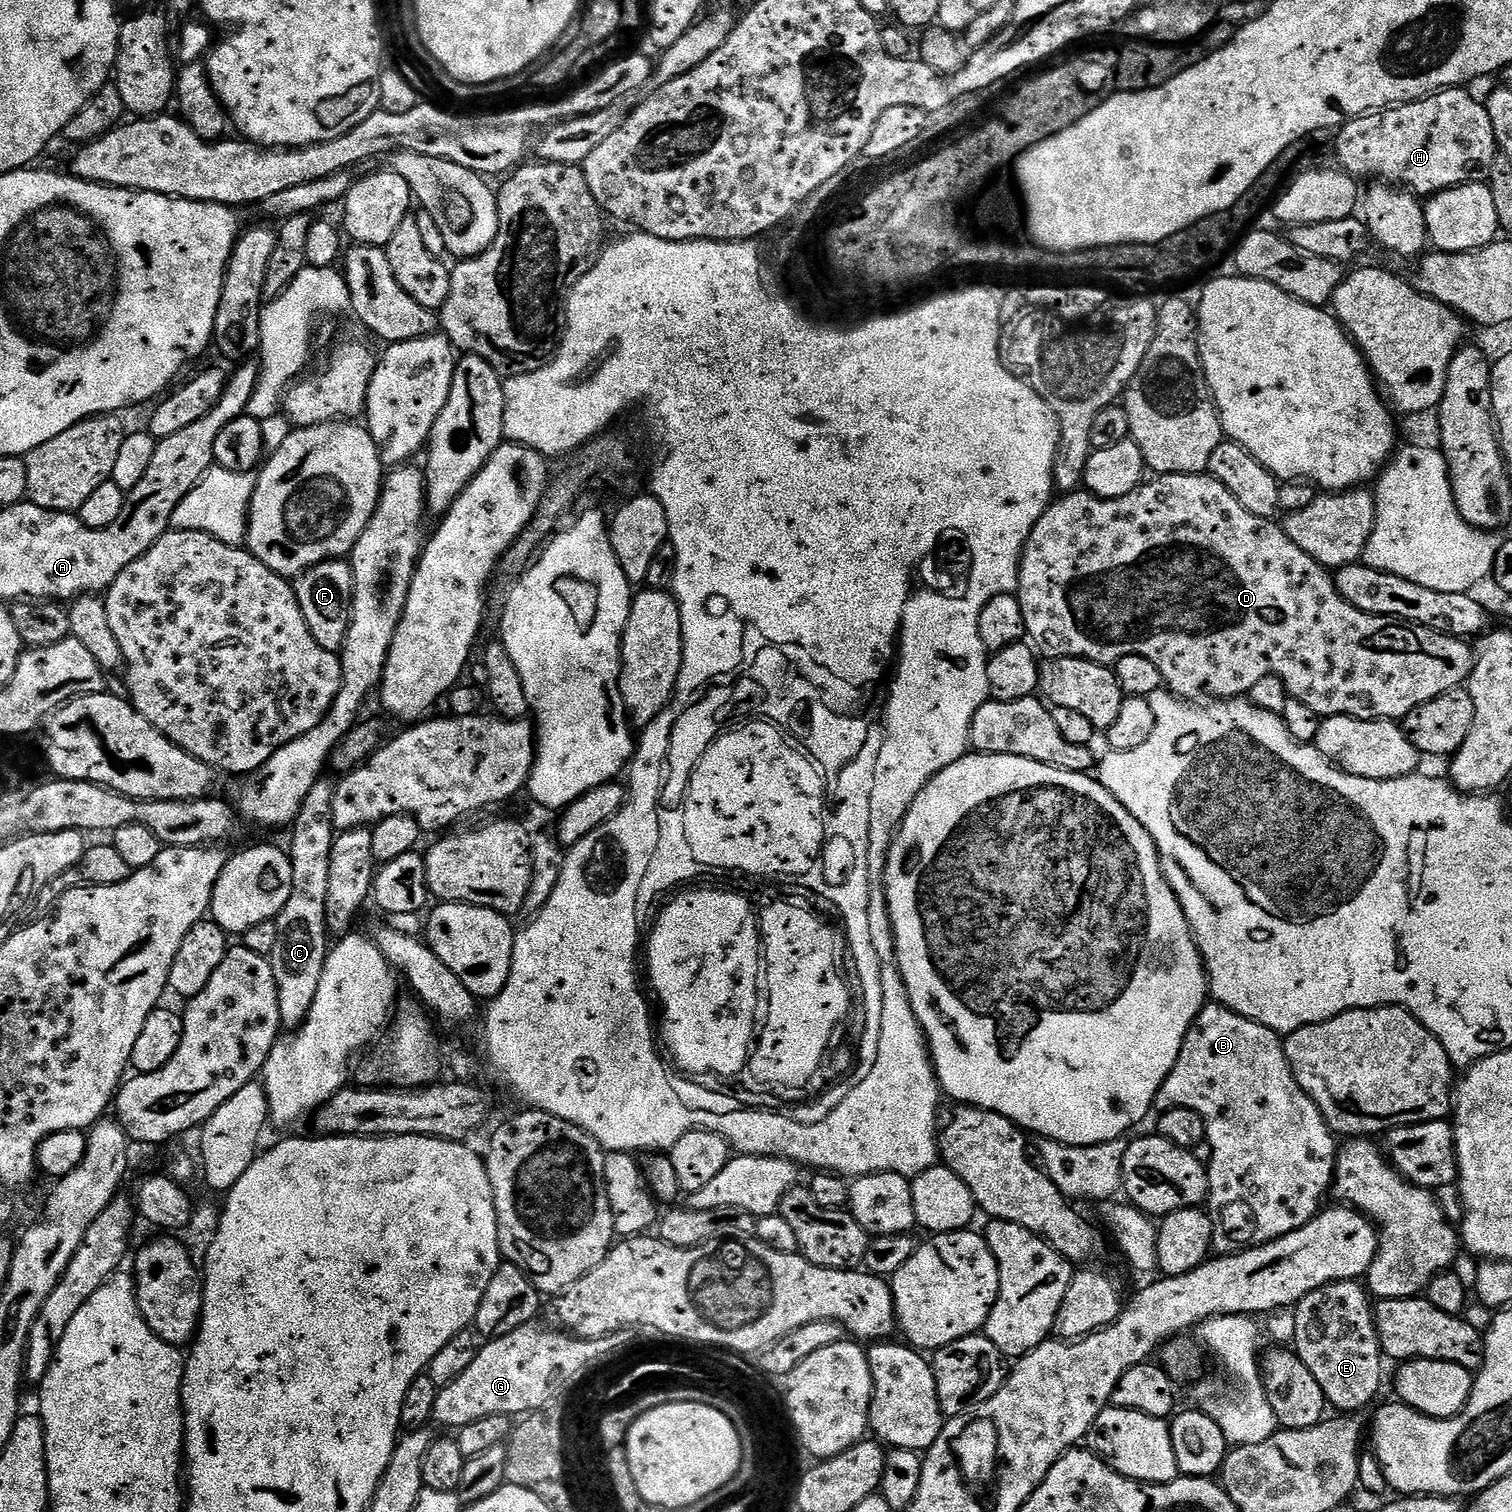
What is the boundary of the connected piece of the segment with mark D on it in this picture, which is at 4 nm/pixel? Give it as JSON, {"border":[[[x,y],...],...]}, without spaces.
{"border":[[[1160,474],[1152,479],[1156,480],[1150,481],[1151,479],[1149,479],[1147,482],[1141,483],[1140,487],[1130,490],[1130,494],[1126,494],[1122,498],[1114,498],[1113,500],[1104,500],[1101,496],[1096,496],[1093,492],[1087,490],[1077,490],[1061,495],[1059,498],[1053,499],[1052,503],[1048,505],[1048,508],[1042,514],[1042,518],[1038,518],[1034,530],[1030,530],[1030,538],[1026,542],[1024,554],[1020,558],[1020,587],[1018,595],[1020,597],[1020,605],[1022,606],[1022,614],[1026,618],[1027,639],[1031,641],[1035,651],[1041,657],[1073,656],[1074,658],[1093,660],[1099,664],[1112,666],[1115,665],[1116,661],[1126,658],[1130,654],[1138,654],[1142,658],[1150,658],[1150,662],[1154,662],[1154,666],[1158,666],[1158,674],[1162,674],[1168,691],[1179,696],[1181,700],[1191,700],[1193,702],[1215,702],[1218,700],[1244,698],[1247,697],[1250,689],[1261,678],[1277,676],[1278,678],[1282,678],[1282,682],[1286,686],[1291,699],[1298,702],[1306,702],[1306,706],[1310,706],[1310,710],[1314,710],[1321,718],[1326,716],[1353,716],[1359,720],[1391,720],[1393,722],[1403,721],[1404,716],[1410,714],[1410,710],[1422,706],[1422,702],[1430,702],[1434,698],[1446,694],[1451,688],[1461,687],[1467,681],[1468,675],[1472,673],[1474,648],[1467,639],[1459,636],[1447,636],[1441,632],[1435,632],[1432,628],[1427,628],[1424,624],[1397,620],[1395,616],[1366,614],[1362,610],[1350,606],[1350,602],[1346,602],[1338,594],[1333,573],[1329,569],[1325,568],[1324,565],[1317,562],[1314,558],[1310,558],[1310,554],[1306,554],[1306,550],[1302,550],[1302,546],[1294,546],[1294,542],[1284,533],[1283,527],[1275,519],[1267,520],[1266,518],[1258,518],[1258,514],[1250,514],[1250,510],[1246,510],[1246,506],[1242,506],[1238,502],[1238,498],[1234,498],[1234,494],[1230,494],[1230,490],[1226,490],[1226,486],[1222,486],[1222,482],[1218,482],[1213,476],[1207,474],[1174,474],[1173,476]]]}

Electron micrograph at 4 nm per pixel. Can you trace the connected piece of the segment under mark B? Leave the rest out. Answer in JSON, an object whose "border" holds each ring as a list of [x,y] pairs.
{"border":[[[1209,1002],[1196,1015],[1196,1021],[1190,1026],[1186,1038],[1182,1042],[1182,1050],[1178,1054],[1178,1062],[1174,1070],[1162,1082],[1162,1086],[1156,1095],[1155,1107],[1163,1110],[1165,1108],[1189,1108],[1198,1114],[1202,1114],[1206,1126],[1206,1139],[1214,1150],[1214,1158],[1207,1164],[1208,1169],[1208,1198],[1206,1201],[1207,1211],[1212,1218],[1212,1252],[1221,1256],[1233,1256],[1239,1252],[1245,1252],[1251,1248],[1262,1246],[1266,1242],[1274,1242],[1310,1222],[1321,1211],[1325,1203],[1324,1195],[1332,1192],[1332,1180],[1336,1176],[1336,1153],[1338,1151],[1337,1137],[1334,1135],[1327,1122],[1322,1118],[1318,1106],[1298,1086],[1294,1074],[1288,1065],[1288,1059],[1284,1053],[1284,1040],[1279,1032],[1270,1030],[1242,1014],[1238,1014],[1222,1005]]]}

